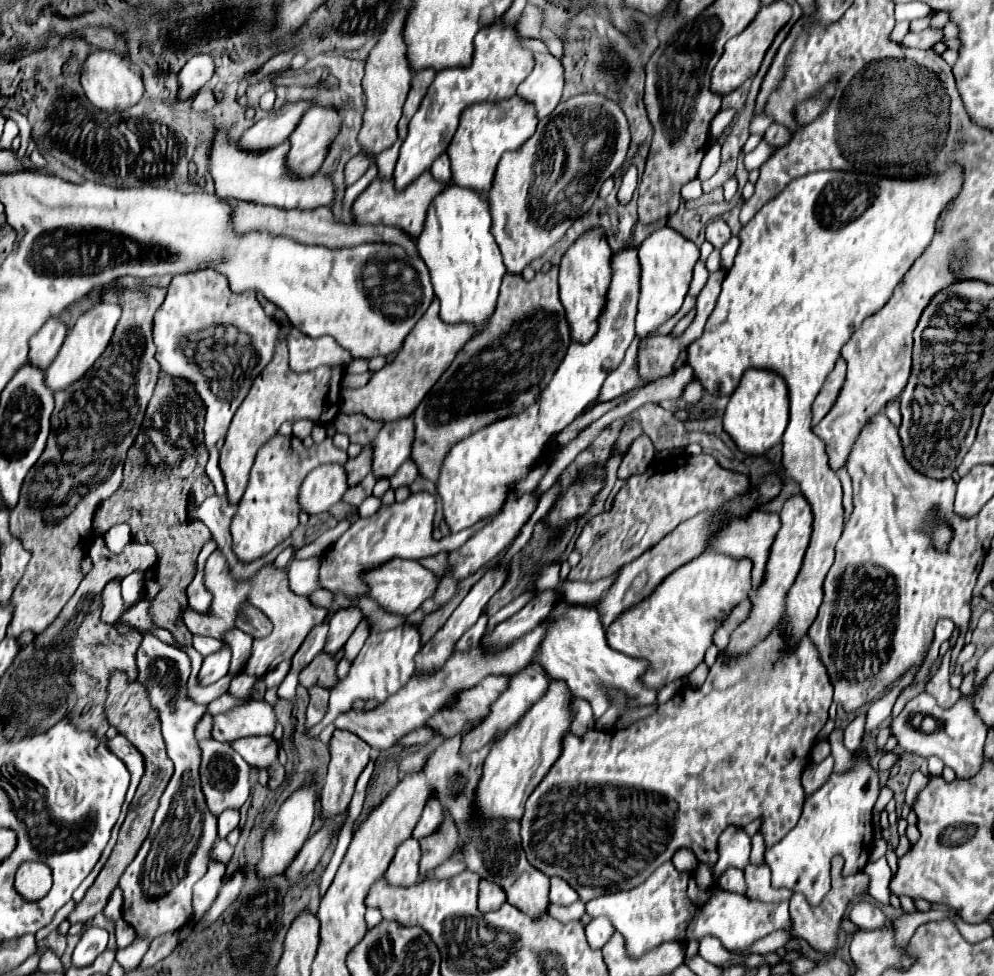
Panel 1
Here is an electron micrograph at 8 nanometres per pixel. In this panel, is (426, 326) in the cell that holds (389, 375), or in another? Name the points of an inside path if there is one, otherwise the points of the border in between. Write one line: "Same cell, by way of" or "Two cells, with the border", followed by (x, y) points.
Same cell, by way of (398, 370)

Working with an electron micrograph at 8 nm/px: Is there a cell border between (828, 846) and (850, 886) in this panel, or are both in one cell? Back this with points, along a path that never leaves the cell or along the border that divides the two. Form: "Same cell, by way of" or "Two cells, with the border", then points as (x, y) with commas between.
Two cells, with the border (825, 898), (827, 896), (828, 890), (831, 890), (830, 868), (831, 861), (835, 856), (841, 856), (845, 861), (842, 871), (843, 877), (863, 872)

